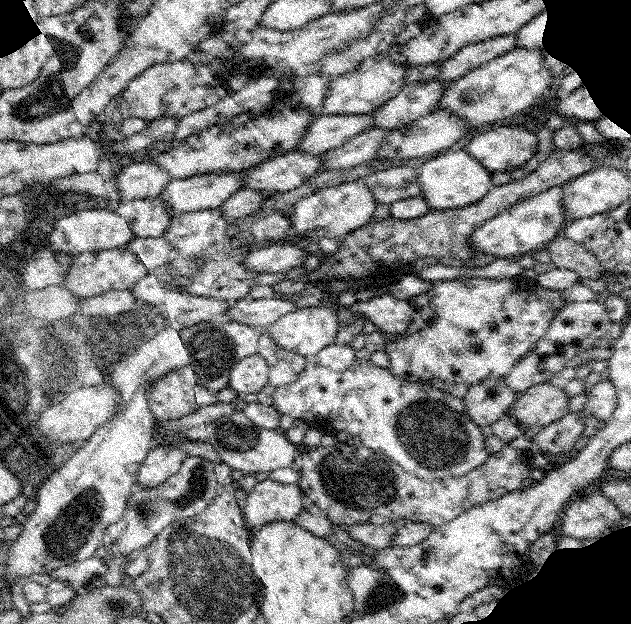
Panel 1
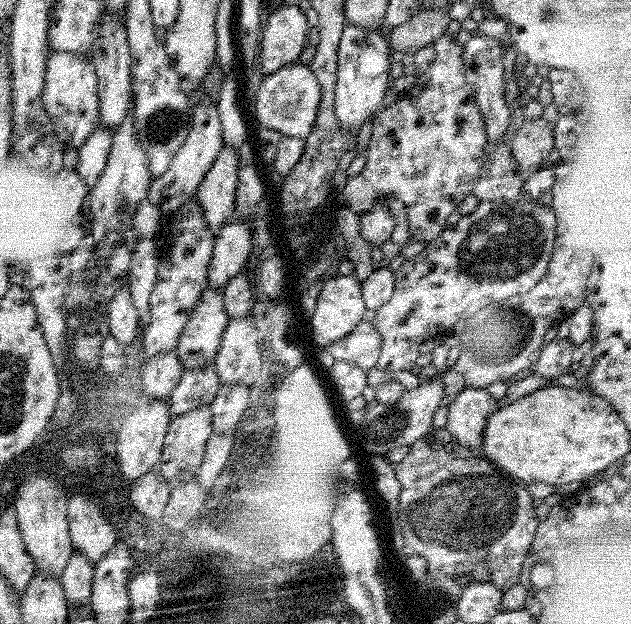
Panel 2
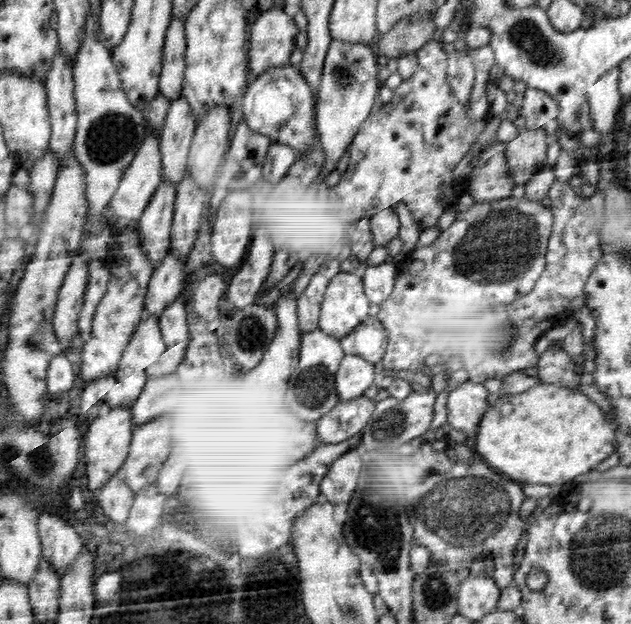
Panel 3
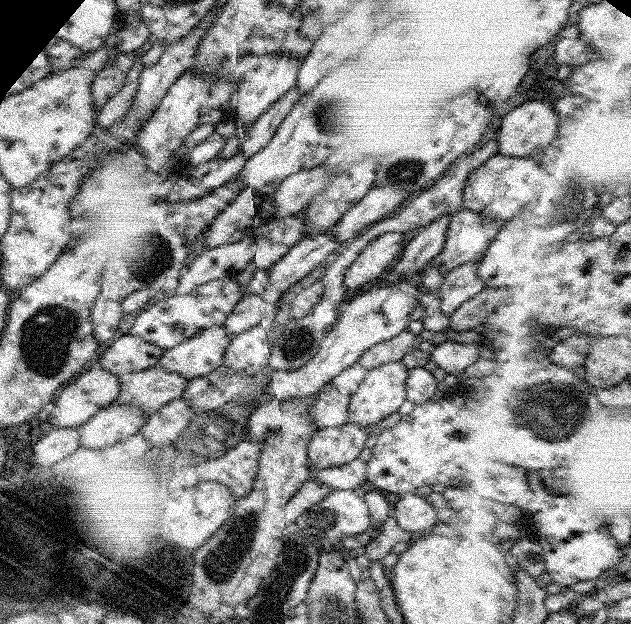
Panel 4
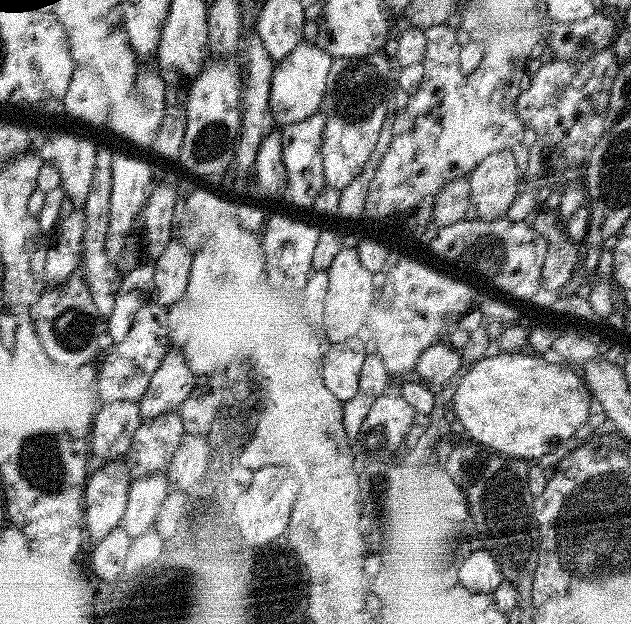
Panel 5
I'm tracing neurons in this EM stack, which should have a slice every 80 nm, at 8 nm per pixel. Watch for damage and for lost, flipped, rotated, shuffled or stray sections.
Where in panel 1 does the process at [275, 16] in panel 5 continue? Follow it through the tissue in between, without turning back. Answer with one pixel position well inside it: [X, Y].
[498, 149]

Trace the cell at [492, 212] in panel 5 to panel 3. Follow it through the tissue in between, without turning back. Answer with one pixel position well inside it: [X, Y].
[525, 152]

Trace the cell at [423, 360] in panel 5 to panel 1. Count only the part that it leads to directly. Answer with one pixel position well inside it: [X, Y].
[269, 502]

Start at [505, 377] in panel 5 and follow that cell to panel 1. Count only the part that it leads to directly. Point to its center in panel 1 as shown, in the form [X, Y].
[298, 582]

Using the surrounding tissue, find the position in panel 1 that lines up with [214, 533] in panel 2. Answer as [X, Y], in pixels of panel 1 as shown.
[36, 345]

